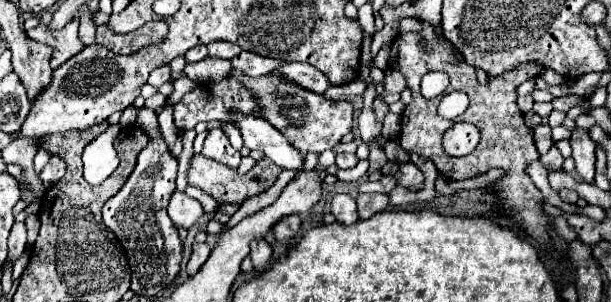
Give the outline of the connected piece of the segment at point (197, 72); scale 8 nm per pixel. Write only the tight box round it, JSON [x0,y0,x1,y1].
[185,57,231,83]

